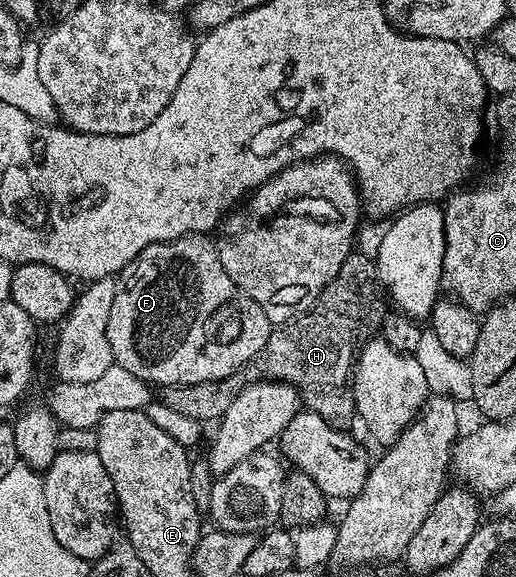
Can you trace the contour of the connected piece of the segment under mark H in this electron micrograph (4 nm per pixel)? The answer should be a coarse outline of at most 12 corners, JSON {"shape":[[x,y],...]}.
{"shape":[[343,260],[300,318],[221,381],[161,400],[202,424],[286,382],[330,426],[355,418],[359,347],[387,307],[377,264]]}

